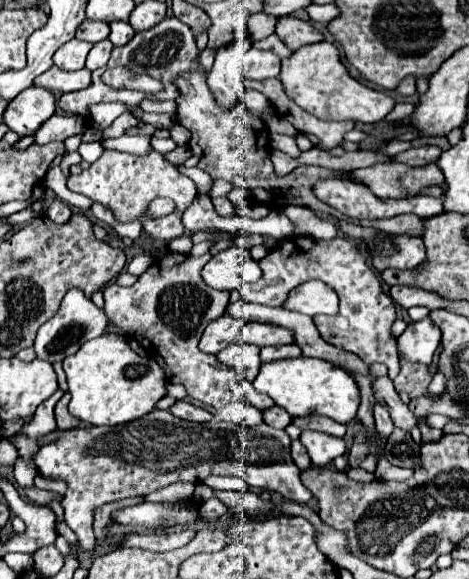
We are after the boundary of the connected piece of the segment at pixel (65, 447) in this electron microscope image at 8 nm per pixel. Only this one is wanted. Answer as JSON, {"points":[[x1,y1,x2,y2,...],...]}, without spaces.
{"points":[[155,409,153,413,135,419,125,425,115,427,93,427,93,425,81,425,75,429,65,431,61,437,57,437,51,443,41,443,39,451,33,455,33,463,37,465,39,473,47,479,65,481,67,483,67,495,61,501,61,507,65,511,65,523,75,531,79,537,81,549,93,551,95,549,95,535,93,535,93,511,109,501,119,501,125,497,143,497,151,491,157,491,165,485,177,483,177,481,189,481,199,483,207,479,209,475,235,475,247,481,249,487,255,489,267,489,281,493,287,501,295,503,307,503,313,495,311,491,301,485,299,481,299,467,291,459,291,439,285,431,277,431,269,425,257,425,257,427,235,427,227,425,225,421,211,419,209,423,191,423,177,419,169,411]]}

